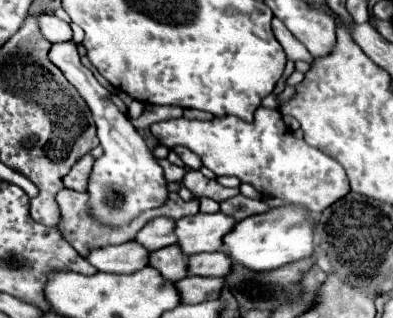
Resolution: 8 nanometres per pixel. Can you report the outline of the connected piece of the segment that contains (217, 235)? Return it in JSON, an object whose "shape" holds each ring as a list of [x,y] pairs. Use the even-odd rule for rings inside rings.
{"shape":[[[223,212],[215,214],[195,214],[177,220],[175,234],[179,236],[179,246],[183,254],[201,254],[201,252],[217,252],[223,246],[223,236],[233,230],[237,220]]]}

